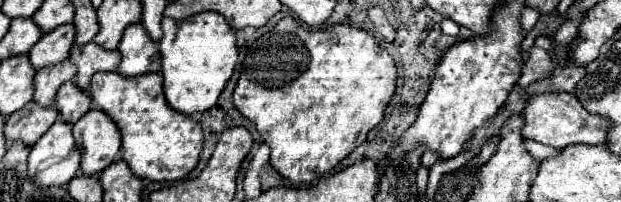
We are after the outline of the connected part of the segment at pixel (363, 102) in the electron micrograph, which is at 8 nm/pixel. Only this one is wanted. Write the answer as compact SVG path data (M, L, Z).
M288 16L248 48L242 74L234 88L234 106L256 124L258 134L270 148L272 168L294 184L312 184L332 172L334 166L356 148L356 142L360 146L366 140L368 130L382 120L394 90L394 60L372 34L348 24L312 30Z

